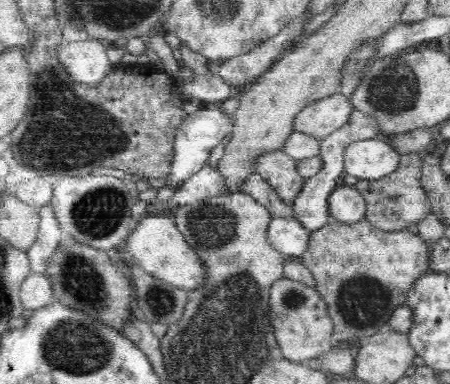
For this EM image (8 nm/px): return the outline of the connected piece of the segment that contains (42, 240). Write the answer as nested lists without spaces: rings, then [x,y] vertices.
[[[50,203],[44,208],[41,207],[39,217],[40,226],[36,242],[32,243],[26,252],[30,261],[30,271],[46,276],[49,259],[57,249],[57,244],[61,243],[61,239],[67,239],[67,234],[61,231],[58,218],[55,217]]]

